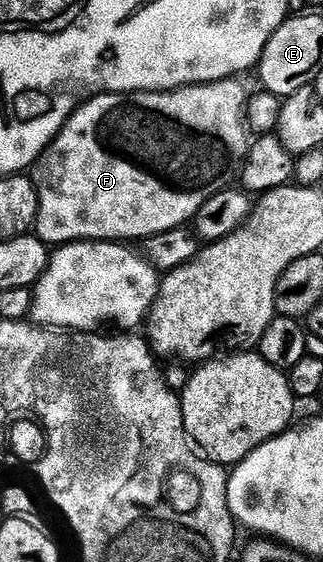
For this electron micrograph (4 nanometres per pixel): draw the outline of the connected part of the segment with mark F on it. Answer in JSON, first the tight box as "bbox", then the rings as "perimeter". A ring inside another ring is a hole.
{"bbox":[33,81,249,248],"perimeter":[[[242,81],[205,82],[198,86],[182,86],[180,90],[161,90],[141,94],[97,94],[93,98],[88,98],[72,114],[58,136],[51,141],[50,146],[35,161],[33,181],[39,197],[39,214],[35,218],[33,230],[37,237],[51,248],[65,246],[68,242],[131,244],[134,238],[140,238],[140,240],[156,238],[159,234],[186,227],[205,203],[213,200],[213,196],[228,189],[234,183],[231,182],[234,178],[236,181],[243,163],[247,161],[249,153],[247,100],[249,94],[248,91],[243,91],[243,86],[239,82]]]}

